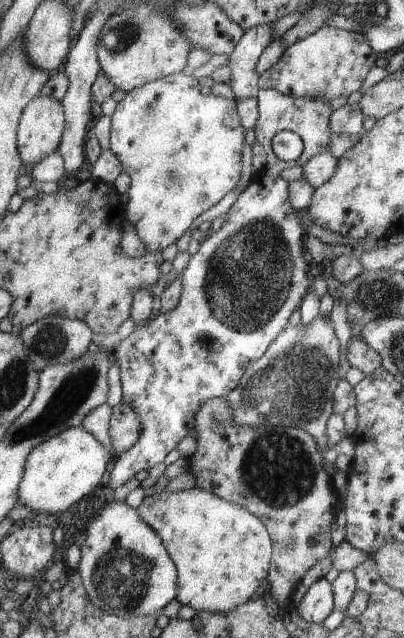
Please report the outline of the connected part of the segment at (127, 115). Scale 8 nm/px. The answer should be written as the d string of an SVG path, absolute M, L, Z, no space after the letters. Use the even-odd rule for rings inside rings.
M180 72L132 89L112 115L110 150L131 179L125 218L137 231L148 252L174 245L205 211L233 191L242 174L242 150L247 130L242 127L236 99L202 95L196 77Z

